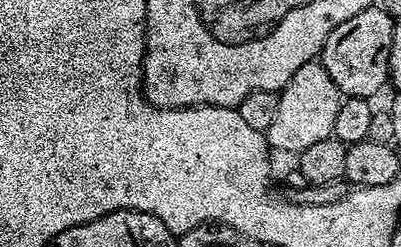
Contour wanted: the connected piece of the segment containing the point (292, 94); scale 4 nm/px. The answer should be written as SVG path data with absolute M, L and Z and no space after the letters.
M312 61L301 65L297 73L279 92L277 113L273 117L273 125L265 133L267 145L272 152L292 151L298 153L309 149L317 141L325 141L333 136L333 121L337 117L337 109L341 102L341 93L337 85L333 85L333 77L325 73L322 62Z

